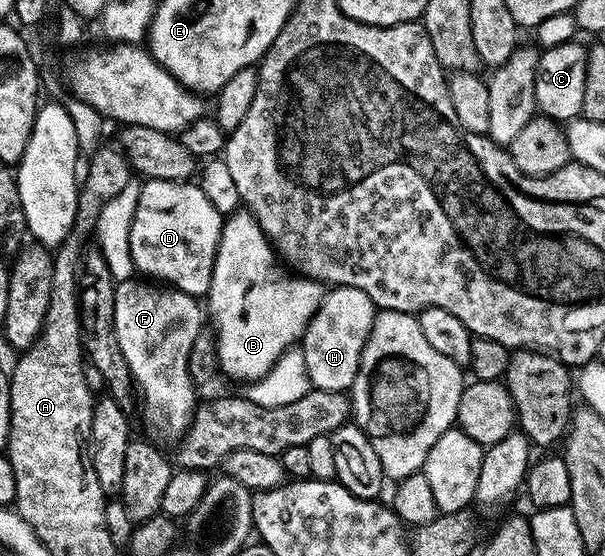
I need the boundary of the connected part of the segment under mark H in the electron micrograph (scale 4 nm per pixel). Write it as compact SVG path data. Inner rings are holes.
M336 286L325 295L312 320L308 321L302 337L302 347L306 358L306 374L308 375L308 383L313 389L342 393L347 393L351 389L354 378L358 374L358 362L362 358L362 350L366 346L366 338L376 321L377 311L376 303L357 288Z

